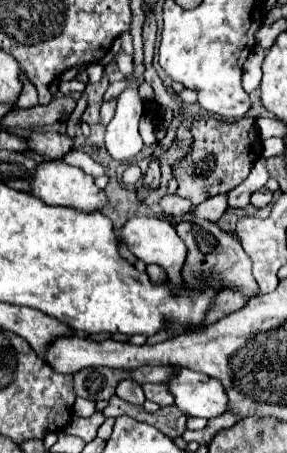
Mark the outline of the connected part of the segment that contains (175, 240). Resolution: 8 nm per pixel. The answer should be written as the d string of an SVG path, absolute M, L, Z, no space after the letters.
M148 216L132 218L132 220L126 222L126 226L118 234L118 238L122 238L130 246L130 250L134 252L136 258L144 260L146 264L158 264L158 266L162 266L166 270L166 274L168 274L168 279L174 280L174 284L180 286L178 274L180 274L180 270L182 270L182 266L186 262L186 244L178 236L174 224L170 224L164 218L156 218L156 216L152 216L152 218L148 218Z

